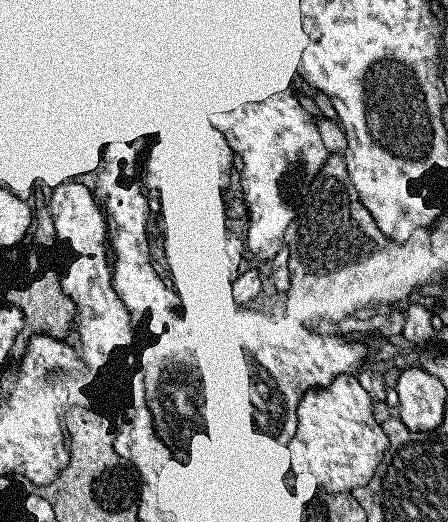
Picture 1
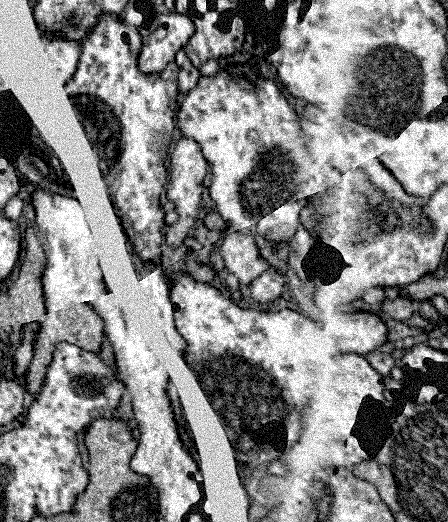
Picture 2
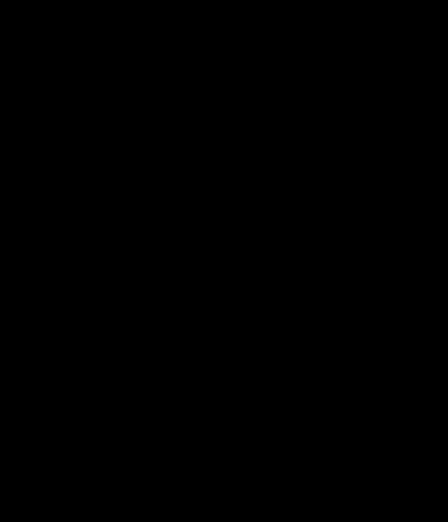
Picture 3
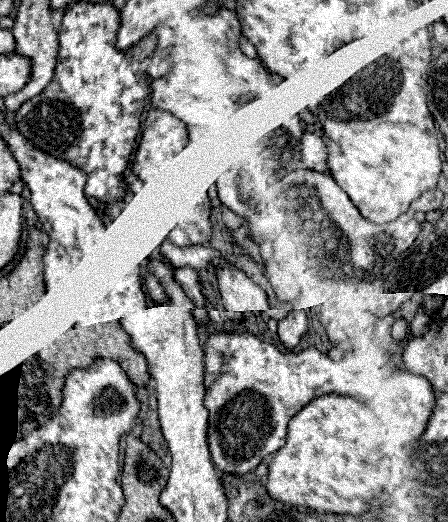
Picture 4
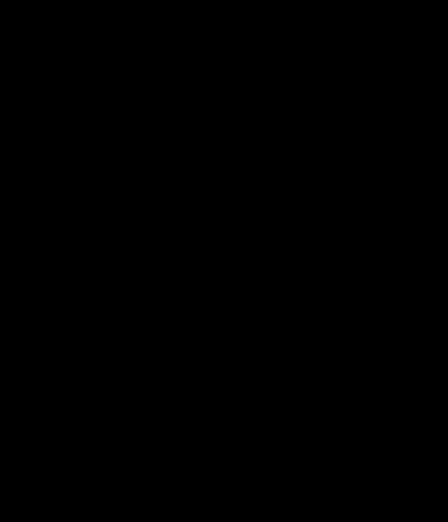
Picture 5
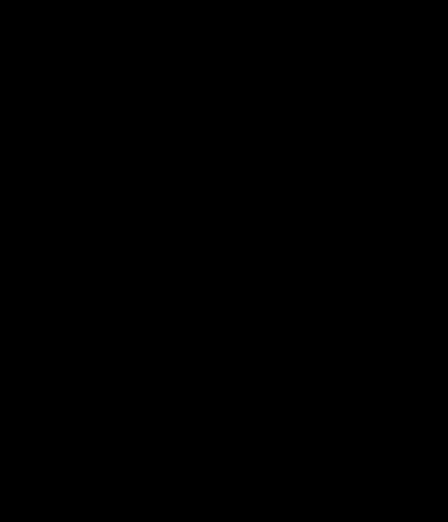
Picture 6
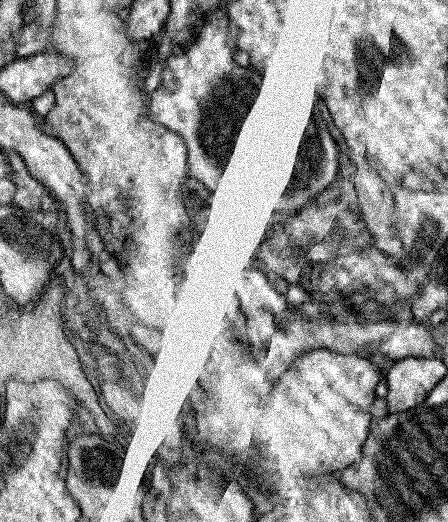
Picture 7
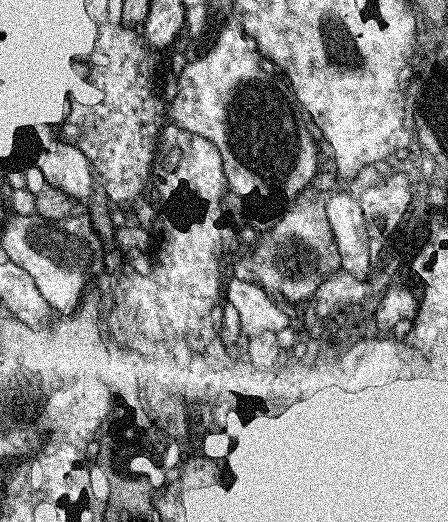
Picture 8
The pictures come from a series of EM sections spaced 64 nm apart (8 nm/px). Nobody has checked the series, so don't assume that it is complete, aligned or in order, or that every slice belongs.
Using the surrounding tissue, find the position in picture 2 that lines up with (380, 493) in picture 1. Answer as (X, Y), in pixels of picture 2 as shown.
(391, 466)

